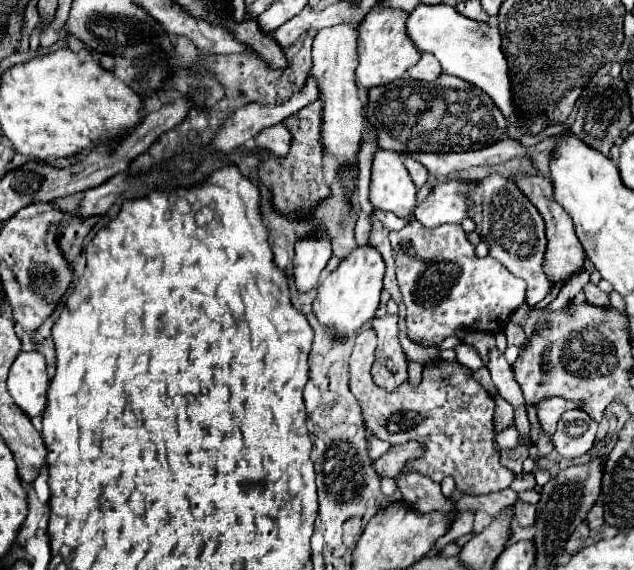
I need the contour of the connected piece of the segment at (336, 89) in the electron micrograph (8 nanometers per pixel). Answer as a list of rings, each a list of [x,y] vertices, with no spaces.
[[[339,23],[337,27],[321,29],[313,39],[313,75],[321,87],[323,101],[323,145],[325,151],[337,157],[339,165],[353,161],[359,151],[361,133],[365,129],[363,101],[359,97],[359,87],[355,85],[357,69],[357,27],[353,23]]]

